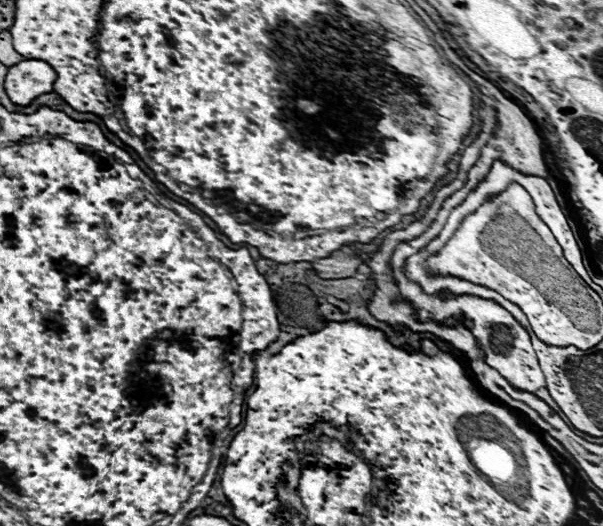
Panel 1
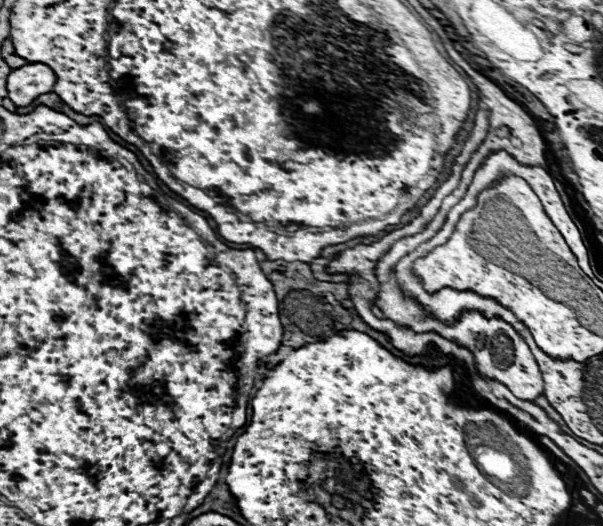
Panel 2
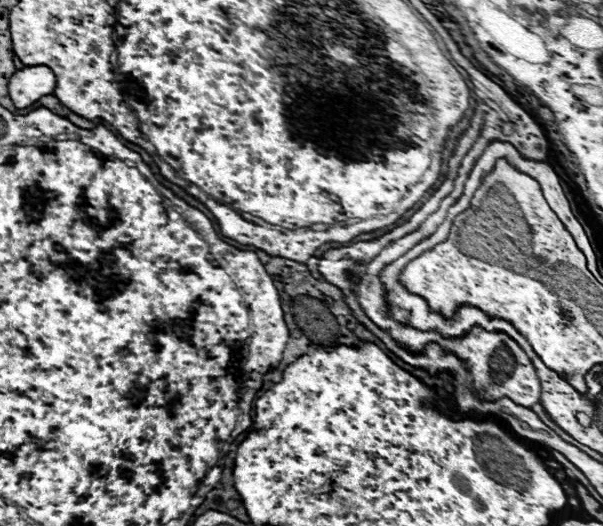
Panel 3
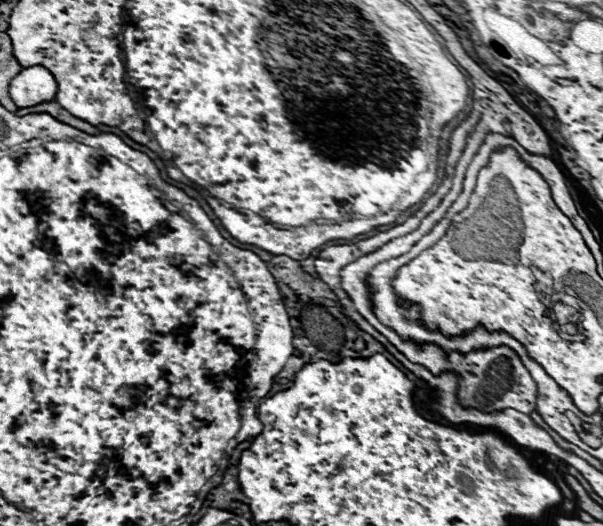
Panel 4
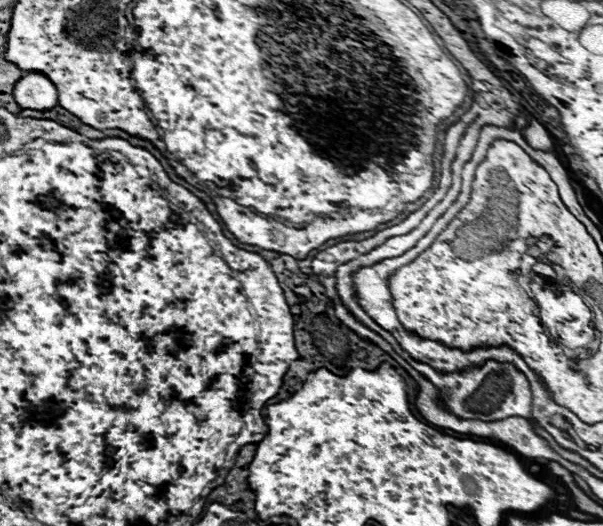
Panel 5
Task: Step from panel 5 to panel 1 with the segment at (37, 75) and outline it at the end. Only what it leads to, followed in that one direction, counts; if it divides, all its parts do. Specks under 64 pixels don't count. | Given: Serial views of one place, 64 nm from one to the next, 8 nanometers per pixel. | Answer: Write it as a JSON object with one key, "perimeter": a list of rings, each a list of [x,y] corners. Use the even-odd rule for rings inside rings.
{"perimeter":[[[22,60],[8,68],[4,78],[4,90],[8,98],[18,106],[28,106],[40,94],[52,92],[52,84],[56,80],[54,68],[50,68],[44,60]]]}

